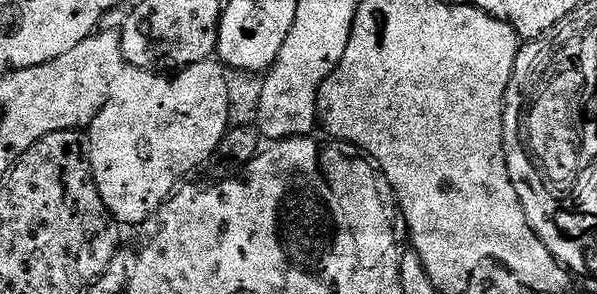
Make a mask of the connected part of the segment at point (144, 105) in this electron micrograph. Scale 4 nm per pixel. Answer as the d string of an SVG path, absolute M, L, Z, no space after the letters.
M214 58L177 74L123 67L106 105L88 129L96 190L119 225L142 224L153 212L155 215L185 181L182 179L217 152L220 138L232 124L226 75L227 69Z

